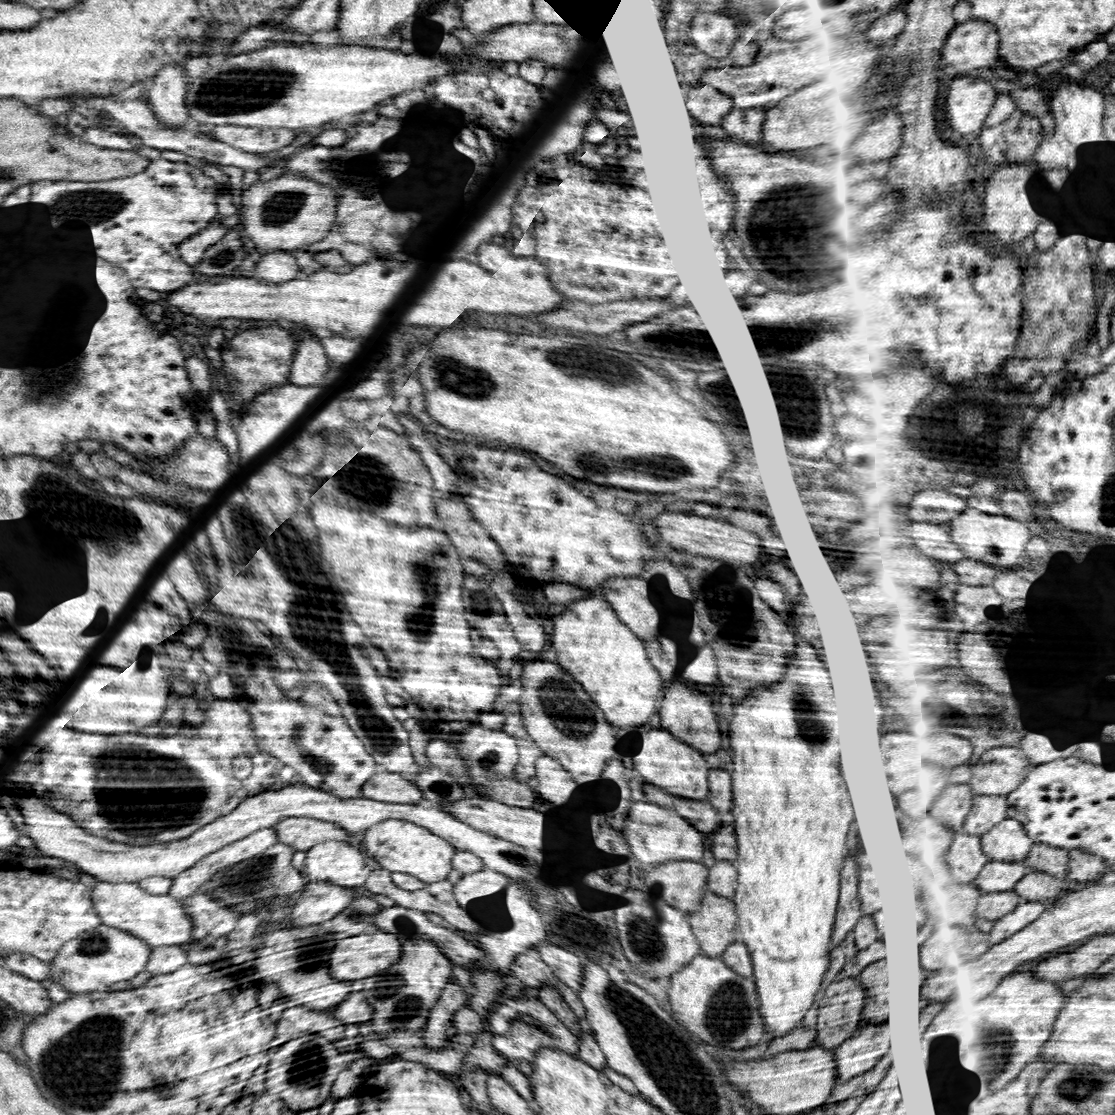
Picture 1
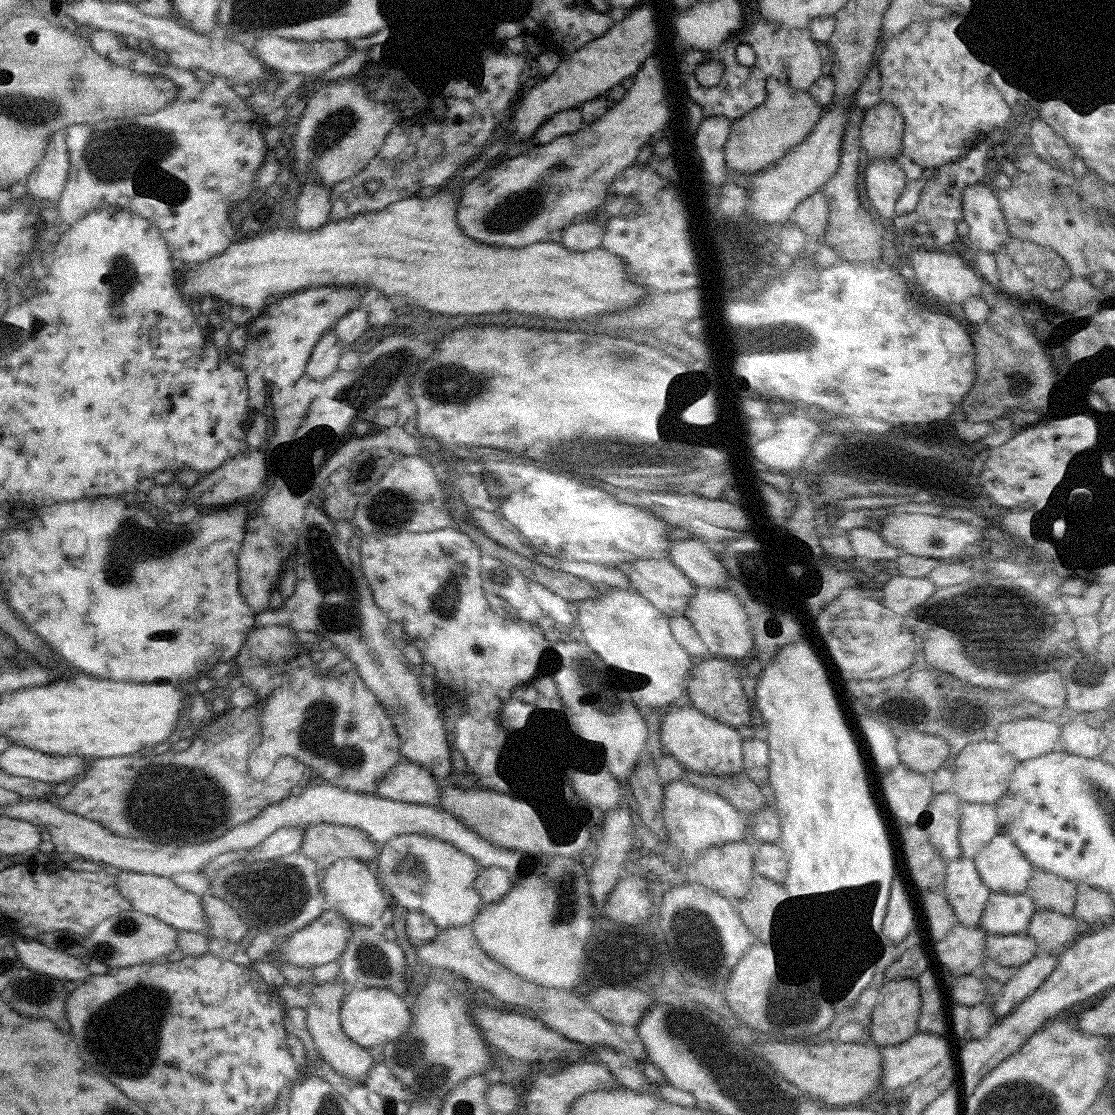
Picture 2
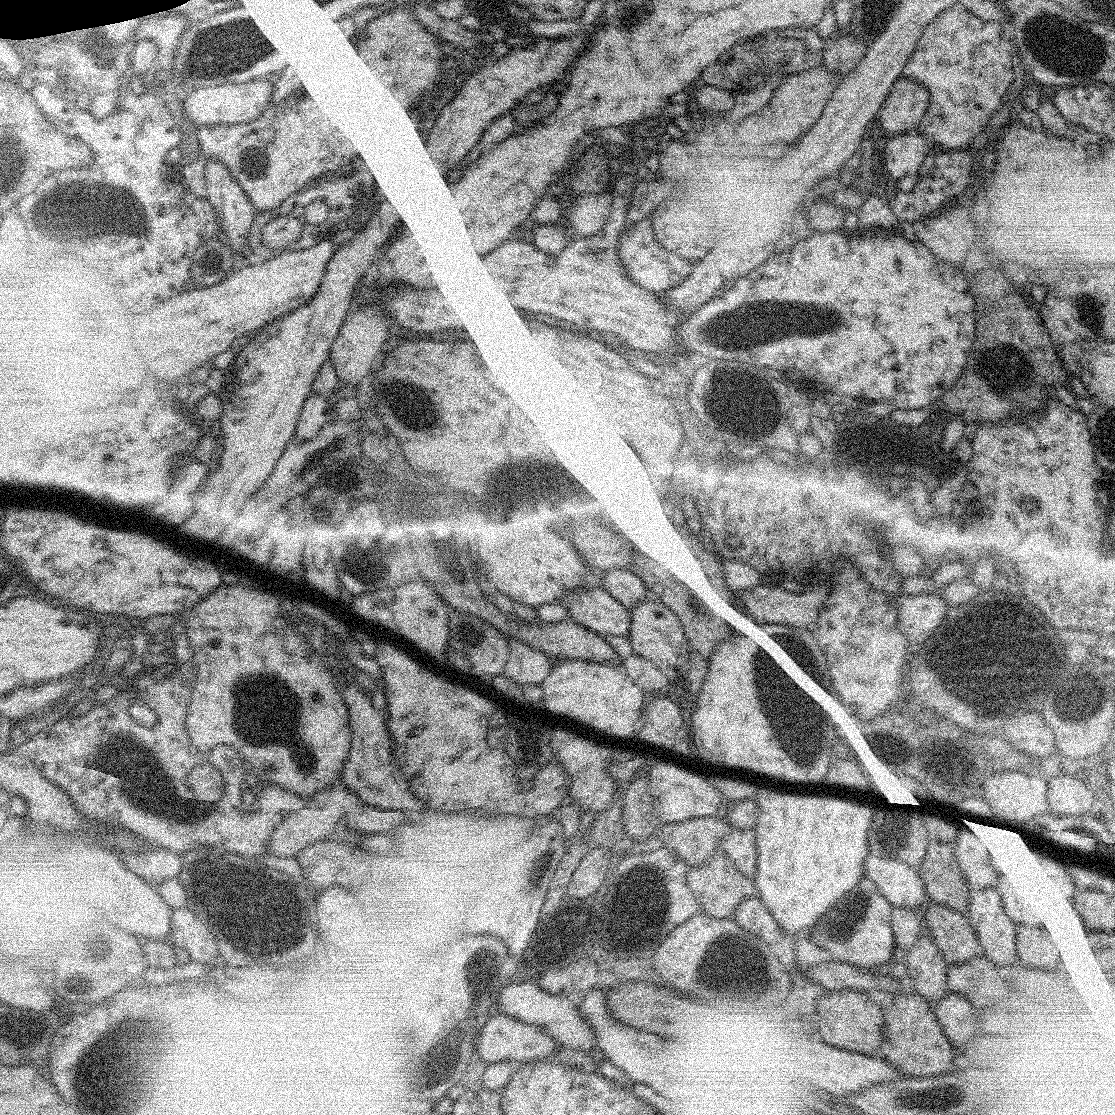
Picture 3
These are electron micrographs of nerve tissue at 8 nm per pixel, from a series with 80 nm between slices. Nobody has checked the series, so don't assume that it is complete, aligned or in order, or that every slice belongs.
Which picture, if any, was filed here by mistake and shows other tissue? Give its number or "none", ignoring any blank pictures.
none

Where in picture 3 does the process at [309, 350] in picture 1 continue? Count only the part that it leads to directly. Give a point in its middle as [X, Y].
[316, 412]

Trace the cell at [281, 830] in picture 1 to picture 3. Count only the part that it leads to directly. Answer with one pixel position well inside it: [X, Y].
[326, 864]

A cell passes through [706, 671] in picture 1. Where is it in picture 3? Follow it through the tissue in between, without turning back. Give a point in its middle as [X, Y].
[657, 634]

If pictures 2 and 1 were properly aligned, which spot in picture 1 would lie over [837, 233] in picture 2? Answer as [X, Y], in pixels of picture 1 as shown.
[913, 161]

